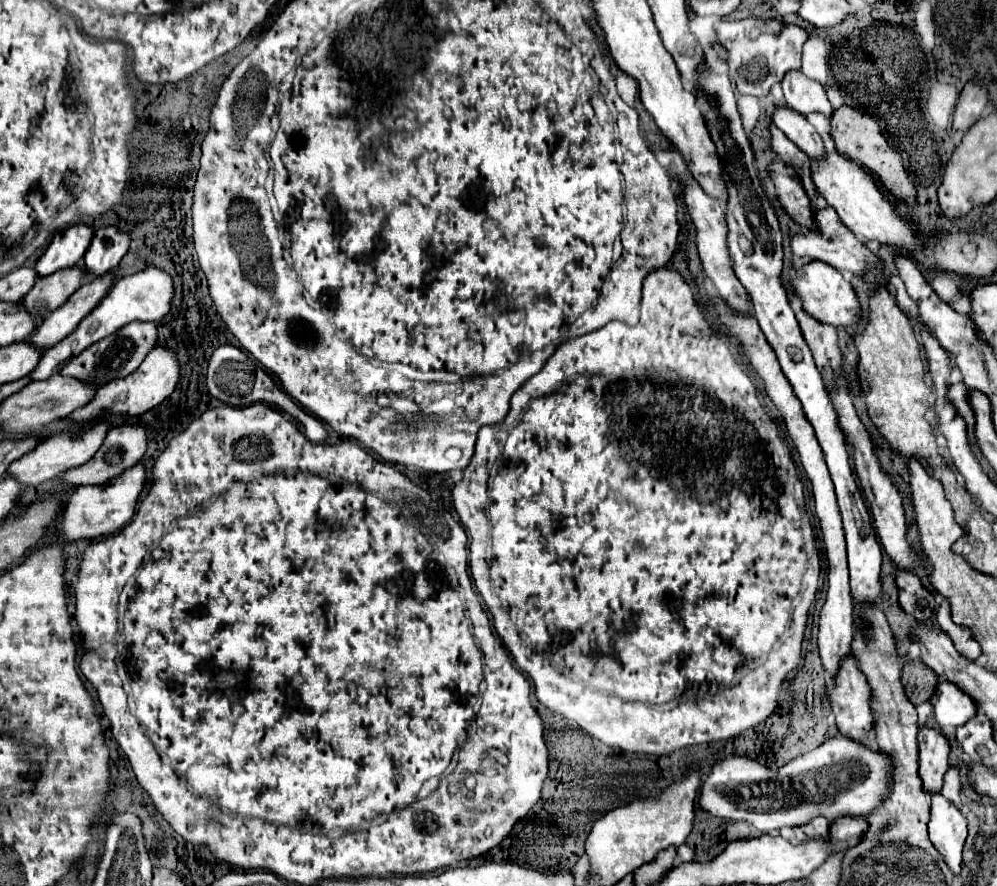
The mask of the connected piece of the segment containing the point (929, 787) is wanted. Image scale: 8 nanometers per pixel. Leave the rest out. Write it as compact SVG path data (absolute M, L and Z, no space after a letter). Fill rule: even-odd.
M921 727L917 741L919 741L919 775L923 779L925 791L937 793L941 791L943 775L949 769L947 765L949 741L943 733L931 727Z

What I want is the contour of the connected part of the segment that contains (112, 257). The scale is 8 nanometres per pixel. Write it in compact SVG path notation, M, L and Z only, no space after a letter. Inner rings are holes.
M103 227L95 231L91 245L83 257L83 271L93 277L101 277L115 269L129 249L129 235L115 227Z

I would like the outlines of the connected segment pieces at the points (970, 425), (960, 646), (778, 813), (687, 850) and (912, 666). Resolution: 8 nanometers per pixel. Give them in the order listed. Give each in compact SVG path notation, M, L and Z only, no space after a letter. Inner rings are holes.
M953 367L951 377L949 377L949 397L951 397L951 401L955 403L959 415L967 421L967 429L969 429L969 433L971 433L971 429L975 429L975 413L971 411L971 403L969 403L967 395L969 395L969 389L967 389L967 385L963 383L961 371L959 371L957 367Z
M947 599L941 601L941 607L937 611L937 621L941 625L941 629L951 637L951 641L955 643L955 649L965 655L967 659L979 659L981 657L981 649L979 643L975 643L975 639L971 639L971 633L967 631L967 627L959 627L957 623L953 623L951 619L951 609Z
M847 737L827 739L821 747L775 771L745 755L717 759L701 783L699 807L709 815L747 821L761 833L771 833L783 827L801 827L821 815L831 821L845 815L867 815L879 805L883 795L887 795L889 779L891 761L887 755L879 755Z
M683 844L677 847L677 857L675 858L675 866L684 863L691 862L695 859L695 851L687 844Z
M907 661L903 665L903 681L905 681L905 689L907 689L909 699L915 705L919 705L919 703L931 699L935 687L937 687L939 677L925 663L921 663L921 661ZM921 671L929 671L929 679Z

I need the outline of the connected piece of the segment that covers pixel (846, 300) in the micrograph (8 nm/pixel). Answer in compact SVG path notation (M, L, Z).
M823 261L807 263L801 269L797 269L797 275L791 279L791 283L793 283L795 295L799 295L803 301L803 309L817 321L829 323L835 327L849 327L861 319L861 303L851 283L847 283L835 267L829 267Z

